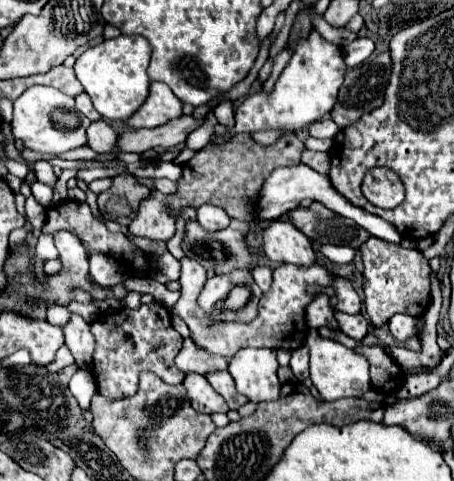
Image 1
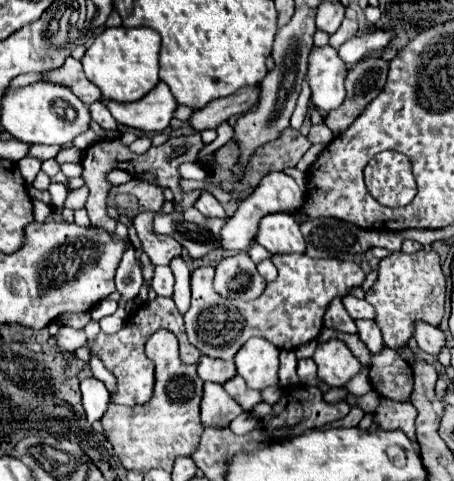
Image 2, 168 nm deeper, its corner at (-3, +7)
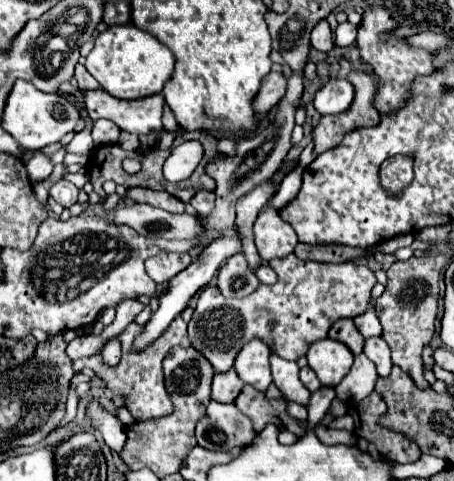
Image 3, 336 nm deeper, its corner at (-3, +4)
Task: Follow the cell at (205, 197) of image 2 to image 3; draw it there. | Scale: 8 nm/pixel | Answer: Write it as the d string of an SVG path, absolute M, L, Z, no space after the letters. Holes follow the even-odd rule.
M198 191L192 197L190 205L196 209L198 215L210 215L212 209L214 209L214 193L210 193L210 191Z

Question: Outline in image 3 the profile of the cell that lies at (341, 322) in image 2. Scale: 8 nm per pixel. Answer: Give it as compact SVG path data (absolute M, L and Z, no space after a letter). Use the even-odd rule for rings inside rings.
M338 319L330 327L328 337L346 343L354 355L358 355L362 351L362 347L364 347L364 337L360 335L360 331L356 329L356 325L354 325L352 319Z

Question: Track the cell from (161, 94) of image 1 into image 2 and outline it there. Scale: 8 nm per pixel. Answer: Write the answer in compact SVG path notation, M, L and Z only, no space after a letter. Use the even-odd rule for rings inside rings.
M158 82L156 88L138 102L114 102L106 98L102 102L108 106L118 124L142 132L164 132L178 106L168 84L164 82Z

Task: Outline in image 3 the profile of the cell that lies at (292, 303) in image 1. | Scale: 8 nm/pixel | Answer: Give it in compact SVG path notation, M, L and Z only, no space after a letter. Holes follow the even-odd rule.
M288 255L282 259L272 259L270 267L278 273L278 281L274 285L260 285L252 295L244 299L228 299L220 293L216 285L206 285L200 291L200 297L196 301L194 317L188 323L188 337L192 341L192 347L198 349L208 361L212 361L214 371L228 371L234 365L234 357L238 351L252 339L262 339L268 343L274 353L278 353L284 359L296 361L302 357L312 343L318 339L324 339L328 335L328 327L342 317L356 317L368 309L370 303L370 291L376 283L374 273L366 265L356 263L340 263L340 265L328 265L318 261L302 261L296 259L296 255Z

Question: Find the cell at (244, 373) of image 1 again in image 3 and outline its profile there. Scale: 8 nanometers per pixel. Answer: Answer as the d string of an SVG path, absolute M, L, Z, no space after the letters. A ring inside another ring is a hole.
M260 339L246 343L236 357L234 369L244 383L252 385L258 391L266 391L268 385L272 383L270 347Z

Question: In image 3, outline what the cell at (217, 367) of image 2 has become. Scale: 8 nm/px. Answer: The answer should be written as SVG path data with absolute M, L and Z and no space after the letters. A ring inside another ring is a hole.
M234 369L226 373L216 373L214 383L212 383L212 399L220 403L234 403L236 395L242 391L244 383L236 375Z

